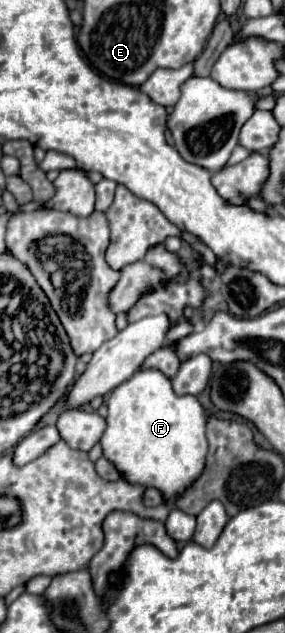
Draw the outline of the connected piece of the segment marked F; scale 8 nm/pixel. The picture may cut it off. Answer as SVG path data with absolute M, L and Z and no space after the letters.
M136 371L108 397L106 431L100 445L104 457L118 467L126 483L156 487L164 501L174 501L174 495L186 491L206 467L206 421L200 401L192 395L178 397L166 375L160 371Z

